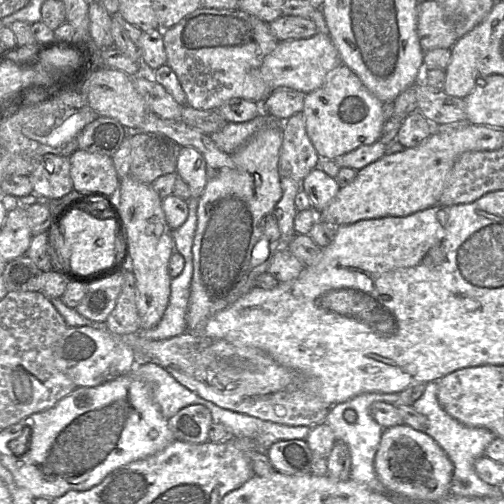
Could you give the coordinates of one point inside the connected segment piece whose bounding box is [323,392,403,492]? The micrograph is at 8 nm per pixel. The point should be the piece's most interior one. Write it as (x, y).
(350, 421)

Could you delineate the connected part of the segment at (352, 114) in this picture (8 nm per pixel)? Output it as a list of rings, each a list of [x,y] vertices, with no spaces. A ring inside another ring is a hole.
[[[345,64],[330,71],[324,84],[306,95],[302,113],[307,135],[323,160],[334,161],[360,146],[373,144],[385,124],[383,103]]]

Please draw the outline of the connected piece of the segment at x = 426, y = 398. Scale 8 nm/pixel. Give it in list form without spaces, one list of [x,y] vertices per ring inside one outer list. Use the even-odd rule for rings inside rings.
[[[438,381],[426,383],[424,393],[412,407],[427,418],[428,425],[425,433],[439,444],[453,464],[451,494],[466,497],[501,497],[499,486],[490,485],[481,480],[474,468],[475,461],[484,456],[487,446],[493,441],[495,435],[486,428],[466,426],[450,416],[438,401]]]

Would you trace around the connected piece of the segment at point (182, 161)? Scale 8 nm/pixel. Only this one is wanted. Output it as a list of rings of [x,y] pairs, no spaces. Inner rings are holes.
[[[181,147],[176,173],[188,184],[191,197],[200,198],[207,184],[207,169],[202,154],[195,148]]]

